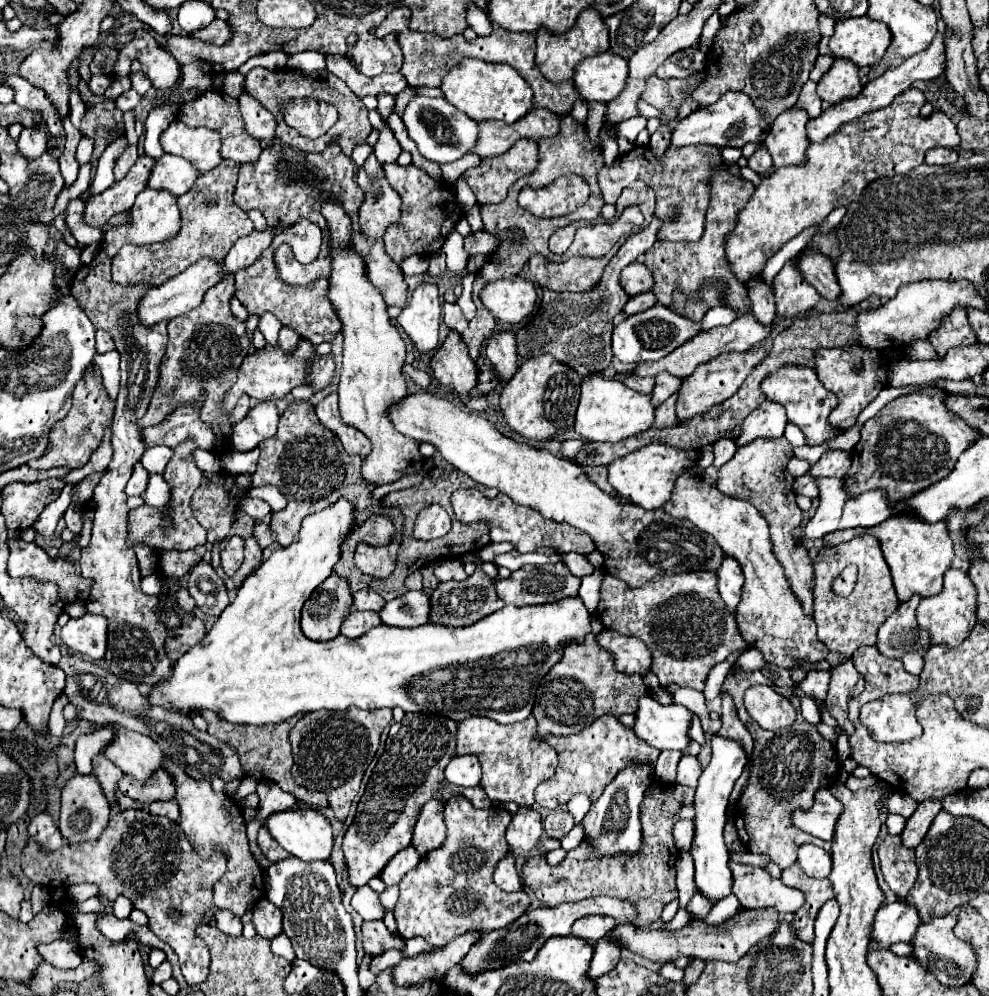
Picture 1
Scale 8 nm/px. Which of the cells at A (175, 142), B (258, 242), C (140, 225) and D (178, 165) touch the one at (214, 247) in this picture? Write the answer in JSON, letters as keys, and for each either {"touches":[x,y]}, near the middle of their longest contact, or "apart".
{"A":{"touches":[212,167]},"B":{"touches":[236,241]},"C":{"touches":[158,241]},"D":{"touches":[191,186]}}

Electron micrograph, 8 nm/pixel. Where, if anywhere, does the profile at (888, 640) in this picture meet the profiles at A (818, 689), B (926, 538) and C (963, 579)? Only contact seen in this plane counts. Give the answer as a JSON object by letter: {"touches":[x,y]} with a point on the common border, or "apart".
{"A":"apart","B":{"touches":[910,597]},"C":{"touches":[919,624]}}

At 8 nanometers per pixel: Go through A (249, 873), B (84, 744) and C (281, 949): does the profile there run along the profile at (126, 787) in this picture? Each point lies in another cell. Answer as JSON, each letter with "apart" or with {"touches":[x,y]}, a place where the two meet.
{"A":{"touches":[172,781]},"B":"apart","C":"apart"}

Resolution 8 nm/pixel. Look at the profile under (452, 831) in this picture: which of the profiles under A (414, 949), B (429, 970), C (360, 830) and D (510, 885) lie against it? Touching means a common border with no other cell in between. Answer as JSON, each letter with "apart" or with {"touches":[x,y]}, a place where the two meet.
{"A":{"touches":[423,939]},"B":{"touches":[456,938]},"C":{"touches":[469,801]},"D":{"touches":[495,882]}}

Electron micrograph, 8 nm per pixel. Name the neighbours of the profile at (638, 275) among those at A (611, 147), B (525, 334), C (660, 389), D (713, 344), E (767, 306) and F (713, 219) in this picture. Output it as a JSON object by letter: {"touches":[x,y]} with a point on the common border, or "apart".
{"A":"apart","B":{"touches":[619,279]},"C":"apart","D":"apart","E":"apart","F":{"touches":[651,273]}}

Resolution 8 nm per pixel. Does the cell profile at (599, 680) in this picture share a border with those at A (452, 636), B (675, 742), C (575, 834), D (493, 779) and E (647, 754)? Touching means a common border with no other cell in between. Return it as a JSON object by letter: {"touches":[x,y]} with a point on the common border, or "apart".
{"A":{"touches":[552,667]},"B":{"touches":[638,703]},"C":"apart","D":{"touches":[535,721]},"E":{"touches":[580,729]}}

